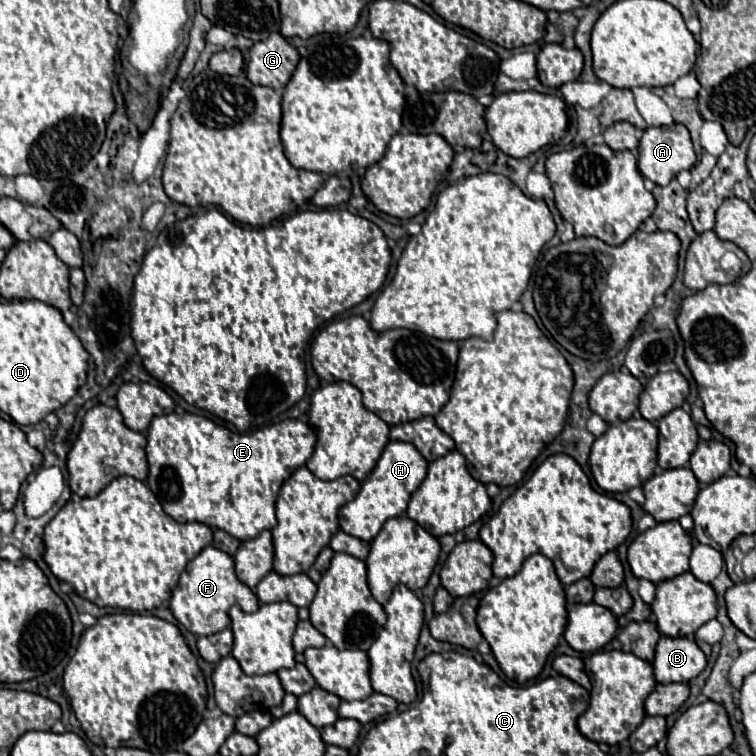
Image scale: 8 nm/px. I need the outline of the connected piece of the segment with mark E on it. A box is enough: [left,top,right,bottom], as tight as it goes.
[145,412,317,542]

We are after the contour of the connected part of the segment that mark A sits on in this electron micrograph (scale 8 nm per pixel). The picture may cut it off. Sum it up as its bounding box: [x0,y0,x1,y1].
[639,124,697,186]

